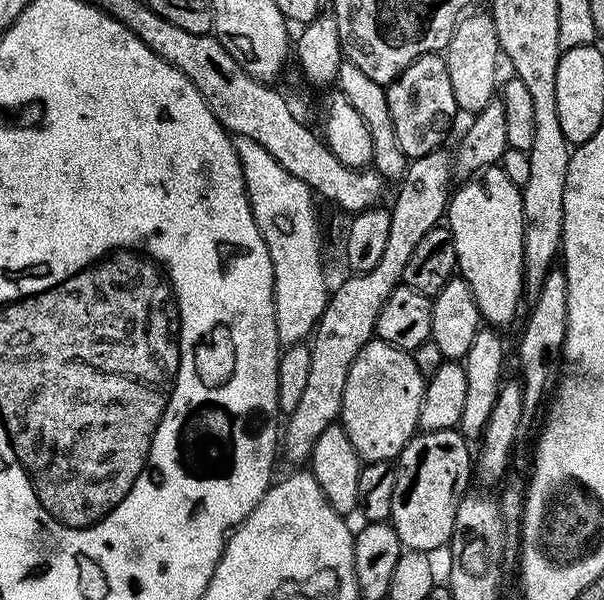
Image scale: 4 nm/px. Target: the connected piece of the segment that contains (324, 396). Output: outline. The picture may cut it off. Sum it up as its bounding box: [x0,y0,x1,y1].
[282,151,454,466]

